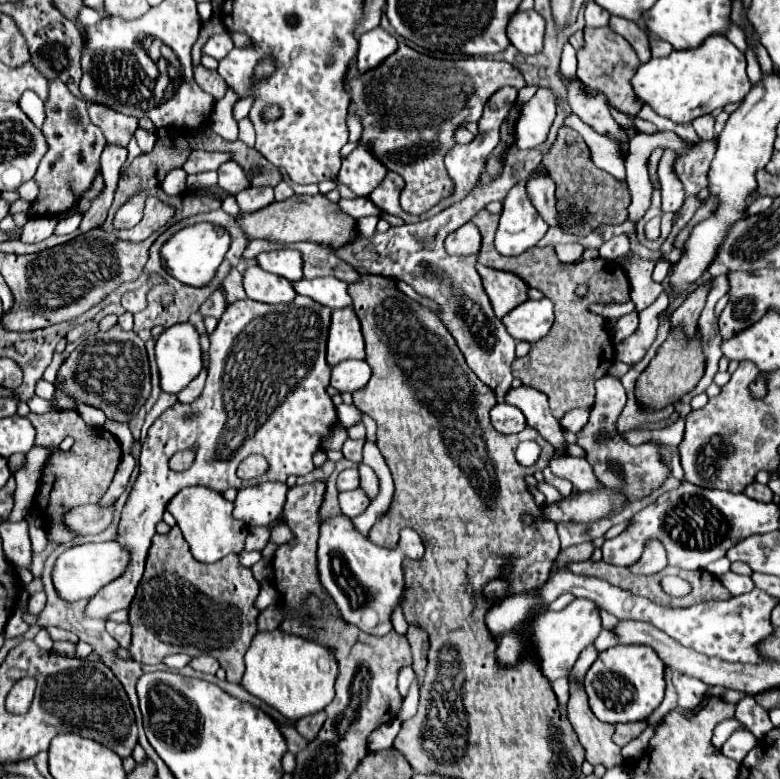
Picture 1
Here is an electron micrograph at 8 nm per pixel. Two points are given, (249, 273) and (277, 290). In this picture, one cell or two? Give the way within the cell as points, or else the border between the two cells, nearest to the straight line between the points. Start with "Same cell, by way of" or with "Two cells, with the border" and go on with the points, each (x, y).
Same cell, by way of (274, 283)

